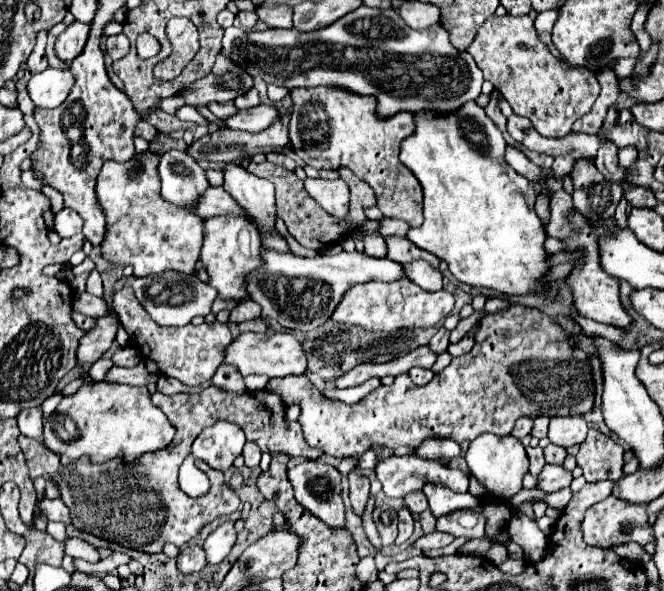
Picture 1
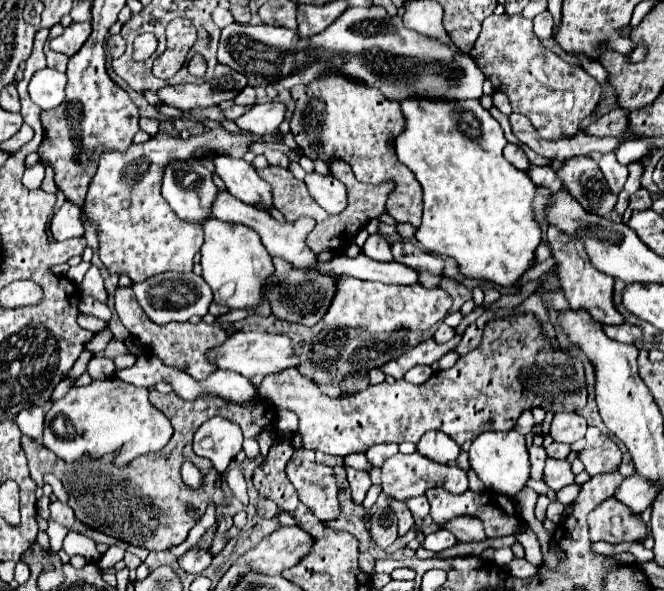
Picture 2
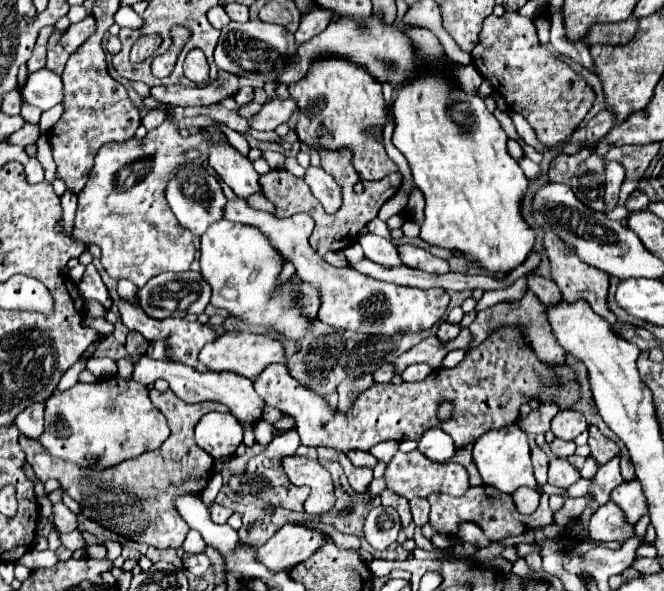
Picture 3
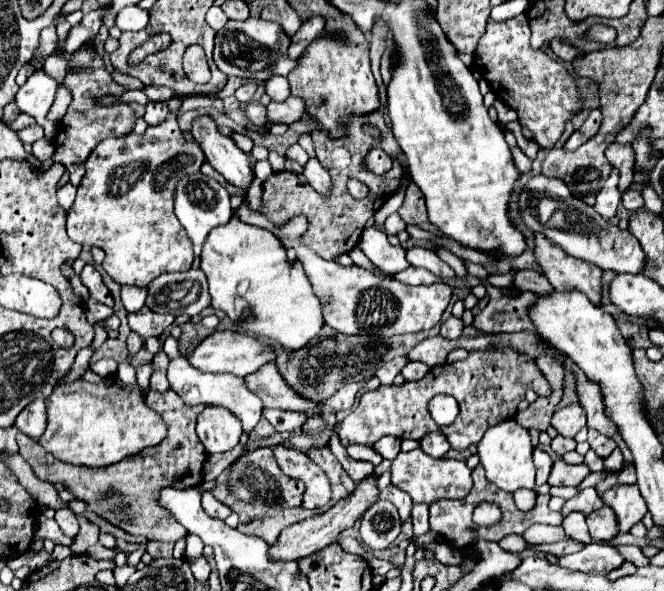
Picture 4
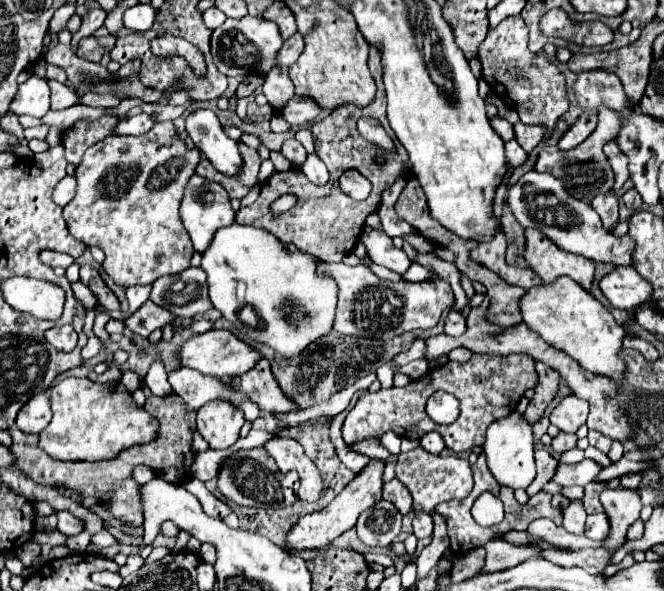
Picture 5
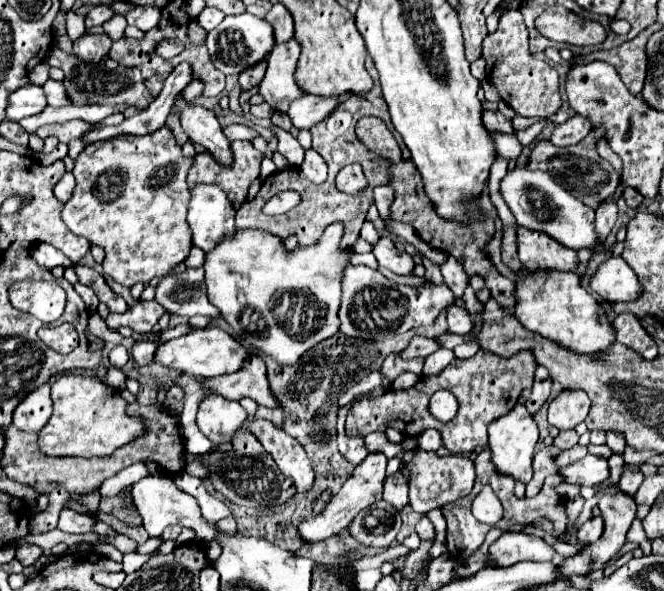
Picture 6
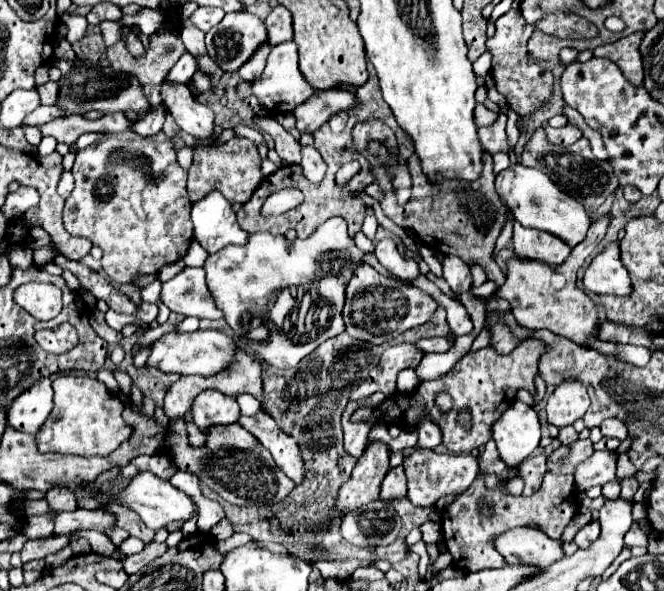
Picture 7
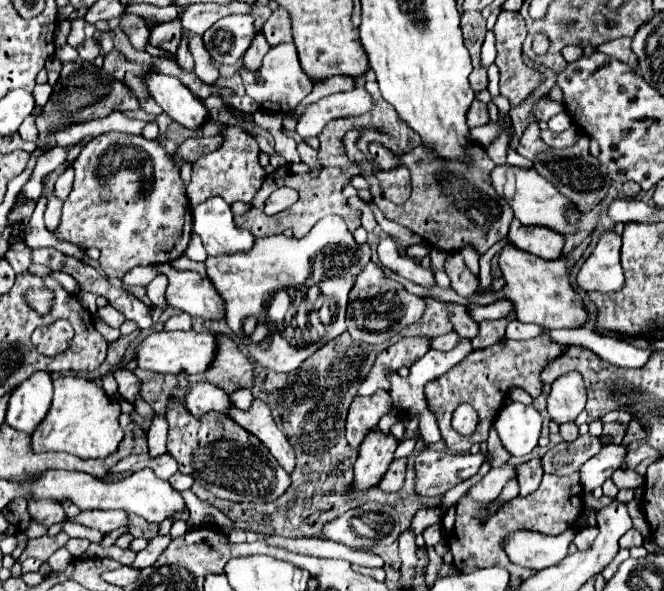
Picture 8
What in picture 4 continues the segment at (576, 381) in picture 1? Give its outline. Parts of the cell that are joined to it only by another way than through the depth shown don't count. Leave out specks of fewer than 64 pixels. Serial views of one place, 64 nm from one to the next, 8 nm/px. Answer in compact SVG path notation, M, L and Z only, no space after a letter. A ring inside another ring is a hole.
M510 346L490 348L484 352L470 352L466 360L454 364L442 364L428 372L418 382L404 382L402 386L378 386L372 392L364 392L356 410L352 410L346 420L334 426L336 436L342 446L364 444L372 446L382 436L412 438L420 440L428 432L442 430L454 450L466 450L470 444L478 444L484 432L508 418L514 418L518 404L524 400L526 390L534 390L538 396L548 396L552 392L548 380L538 370L536 362L522 356ZM274 362L264 364L258 372L254 372L252 376L246 376L246 380L248 380L248 388L252 388L252 392L256 392L256 396L260 396L260 400L264 402L264 408L304 412L306 422L302 424L302 430L306 434L316 436L326 428L326 424L322 422L320 410L318 410L318 402L308 400L302 394L298 394L282 378ZM436 394L448 394L458 400L460 414L448 426L438 428L428 412L428 402Z

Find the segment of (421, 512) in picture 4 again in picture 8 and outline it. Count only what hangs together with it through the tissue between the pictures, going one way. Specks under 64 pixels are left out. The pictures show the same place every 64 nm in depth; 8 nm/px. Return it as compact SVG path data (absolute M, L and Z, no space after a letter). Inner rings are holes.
M434 524L434 526L428 526L426 530L424 530L424 540L426 540L426 546L436 546L442 538L444 538L444 534L442 534L442 528L440 528L440 524Z

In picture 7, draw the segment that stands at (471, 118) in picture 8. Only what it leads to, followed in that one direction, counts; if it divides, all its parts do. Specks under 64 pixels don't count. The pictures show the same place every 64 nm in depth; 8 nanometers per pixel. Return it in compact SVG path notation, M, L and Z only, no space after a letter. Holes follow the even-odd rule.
M482 104L476 106L476 124L478 124L478 126L490 126L490 124L494 124L496 120L498 120L498 114L496 114L496 112L484 108Z

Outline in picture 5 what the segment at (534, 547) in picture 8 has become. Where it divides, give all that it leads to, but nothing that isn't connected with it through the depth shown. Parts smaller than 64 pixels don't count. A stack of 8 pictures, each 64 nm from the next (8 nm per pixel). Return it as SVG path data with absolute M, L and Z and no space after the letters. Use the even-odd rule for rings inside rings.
M492 540L484 544L486 550L486 560L484 568L478 574L488 574L488 572L502 572L508 568L518 566L520 562L538 556L540 548L530 548L530 546L512 546L504 540Z

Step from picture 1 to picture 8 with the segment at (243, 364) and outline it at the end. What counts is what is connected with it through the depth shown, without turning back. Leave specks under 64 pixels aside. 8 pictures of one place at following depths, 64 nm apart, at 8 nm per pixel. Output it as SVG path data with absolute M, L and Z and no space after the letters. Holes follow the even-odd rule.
M152 332L136 350L136 362L144 370L162 374L200 374L206 372L216 358L216 334L214 332Z

